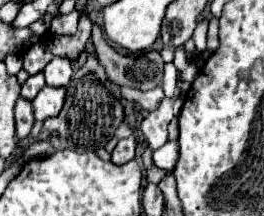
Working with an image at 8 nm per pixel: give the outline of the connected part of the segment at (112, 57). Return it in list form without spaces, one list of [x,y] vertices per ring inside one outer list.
[[[97,23],[93,25],[93,43],[95,43],[97,59],[111,83],[141,91],[161,85],[165,63],[157,51],[153,49],[143,51],[137,55],[137,59],[121,55],[103,39],[103,31]]]

